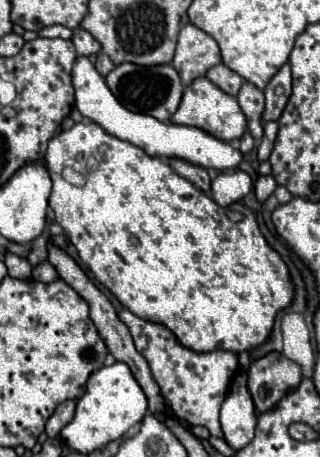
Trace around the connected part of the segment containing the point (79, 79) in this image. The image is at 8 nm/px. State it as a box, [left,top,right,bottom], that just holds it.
[73,56,243,170]

